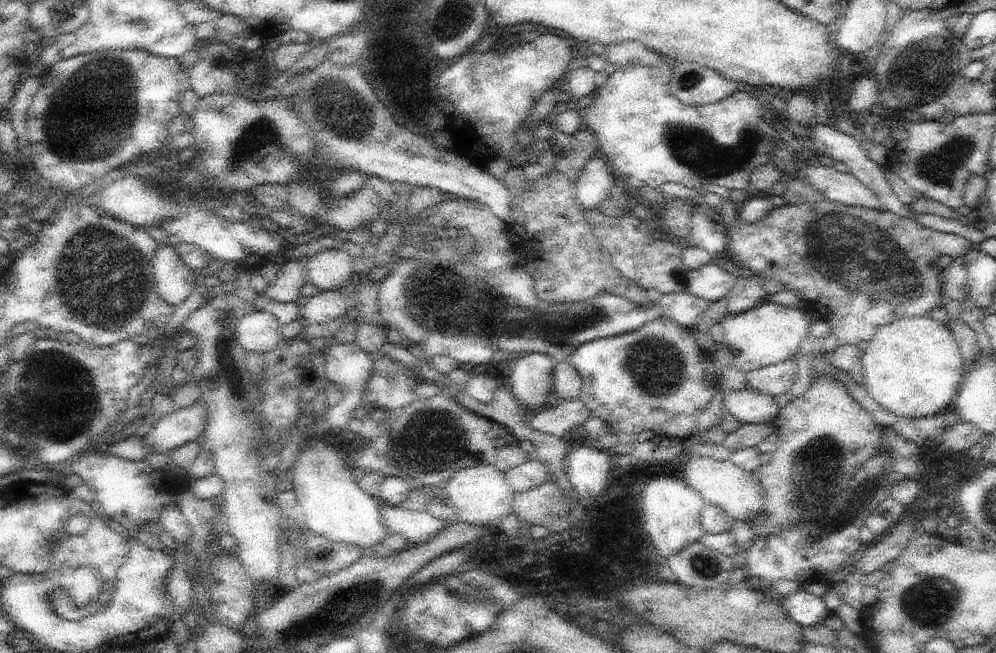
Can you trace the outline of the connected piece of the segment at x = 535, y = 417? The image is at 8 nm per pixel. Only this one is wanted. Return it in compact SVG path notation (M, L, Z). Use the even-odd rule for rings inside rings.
M561 400L557 406L543 406L529 414L529 426L537 432L565 438L567 432L581 428L585 420L591 418L589 408L577 400Z

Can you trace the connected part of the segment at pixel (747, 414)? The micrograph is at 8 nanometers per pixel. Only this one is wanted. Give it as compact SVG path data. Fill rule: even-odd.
M747 388L743 392L731 392L723 396L725 412L733 414L741 424L769 424L779 416L781 408L777 408L777 398L771 394L757 392Z

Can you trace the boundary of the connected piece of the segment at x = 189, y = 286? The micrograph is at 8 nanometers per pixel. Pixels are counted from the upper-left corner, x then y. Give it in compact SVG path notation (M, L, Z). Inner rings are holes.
M159 246L153 256L153 276L159 298L163 298L169 306L179 308L181 302L193 292L197 272L189 270L173 252L173 246Z

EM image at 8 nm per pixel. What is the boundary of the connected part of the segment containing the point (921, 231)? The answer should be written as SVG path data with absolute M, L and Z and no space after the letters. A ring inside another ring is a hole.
M819 200L819 202L813 202L813 204L795 204L795 206L779 206L779 208L773 208L765 218L749 224L745 222L743 218L735 216L735 222L731 222L731 226L727 226L727 238L729 238L729 248L731 250L731 260L743 268L751 268L755 272L755 276L761 276L761 280L771 280L771 282L779 282L783 286L783 290L793 290L799 294L801 302L807 304L809 312L813 318L817 320L825 320L829 322L829 328L831 328L831 334L835 334L837 338L837 344L853 344L857 346L857 342L865 340L869 344L869 340L875 336L875 332L895 320L901 320L901 318L929 318L929 312L931 310L939 310L943 304L945 304L945 296L943 296L943 288L941 288L941 268L937 266L937 258L941 258L941 254L945 252L951 252L949 248L957 248L959 242L967 242L963 240L961 236L955 236L955 234L939 234L931 228L925 228L923 224L911 220L911 218L901 218L901 216L895 216L891 212L881 212L881 210L871 210L871 208L857 208L857 206L845 206L845 204L839 204L839 202L833 202L833 200ZM791 264L801 264L803 266L803 274L801 276L795 276L789 268Z

